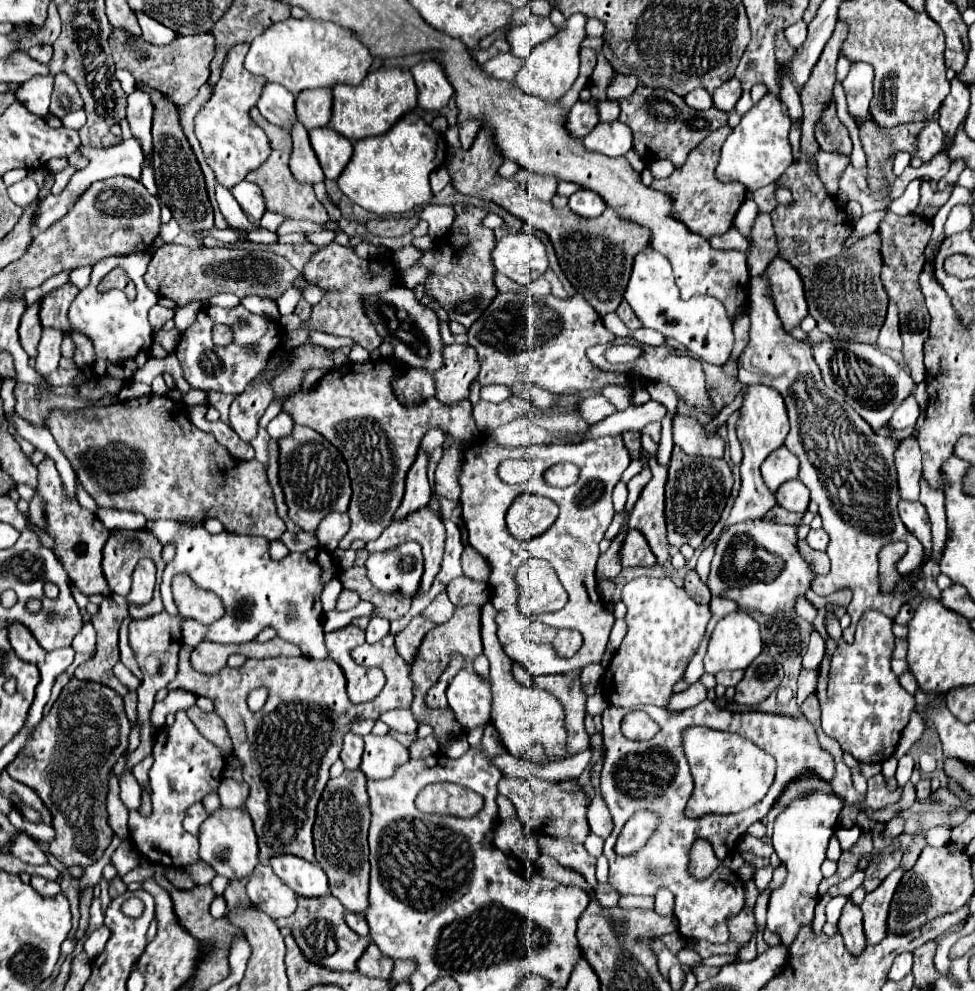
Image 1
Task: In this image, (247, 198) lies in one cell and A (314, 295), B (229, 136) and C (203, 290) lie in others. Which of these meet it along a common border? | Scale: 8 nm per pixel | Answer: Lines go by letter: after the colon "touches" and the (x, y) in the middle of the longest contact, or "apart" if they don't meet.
A: apart
B: touches (236, 184)
C: apart

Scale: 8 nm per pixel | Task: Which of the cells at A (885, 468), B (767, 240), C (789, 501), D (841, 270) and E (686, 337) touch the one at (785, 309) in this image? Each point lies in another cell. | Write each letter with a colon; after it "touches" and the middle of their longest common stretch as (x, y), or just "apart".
A: touches (772, 303)
B: touches (768, 264)
C: apart
D: touches (800, 278)
E: apart

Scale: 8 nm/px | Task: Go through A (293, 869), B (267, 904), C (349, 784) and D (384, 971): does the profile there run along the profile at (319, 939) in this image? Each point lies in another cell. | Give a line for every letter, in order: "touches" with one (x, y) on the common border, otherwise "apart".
A: touches (313, 896)
B: touches (292, 913)
C: touches (339, 901)
D: touches (362, 954)

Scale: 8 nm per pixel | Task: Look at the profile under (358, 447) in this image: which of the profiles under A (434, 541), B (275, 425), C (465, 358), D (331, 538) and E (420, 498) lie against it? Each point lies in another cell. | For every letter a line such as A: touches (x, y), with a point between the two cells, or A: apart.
A: touches (380, 535)
B: touches (290, 416)
C: touches (447, 404)
D: touches (347, 530)
E: touches (404, 484)

